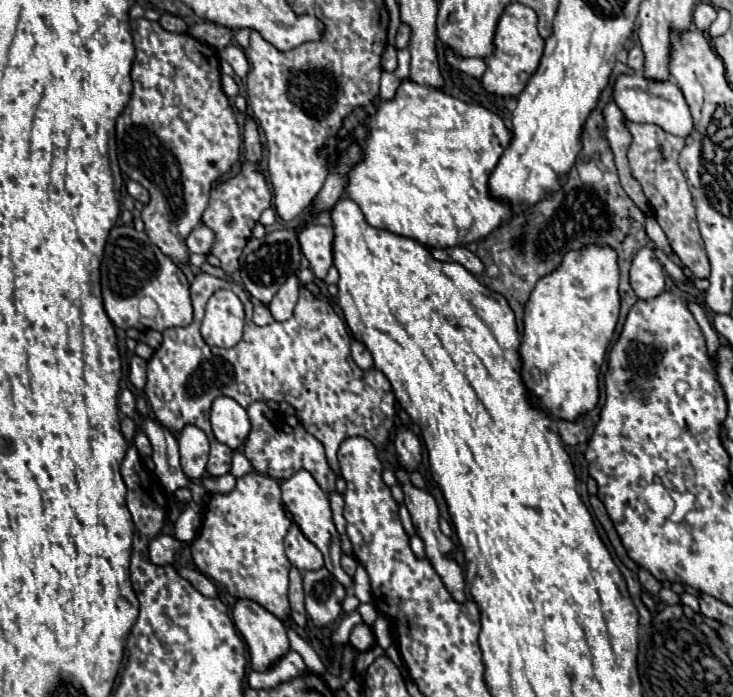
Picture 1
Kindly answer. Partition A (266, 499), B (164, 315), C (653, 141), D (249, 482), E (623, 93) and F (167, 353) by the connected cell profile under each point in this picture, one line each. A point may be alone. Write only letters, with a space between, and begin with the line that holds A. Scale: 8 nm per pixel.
A D
B
C
E
F

